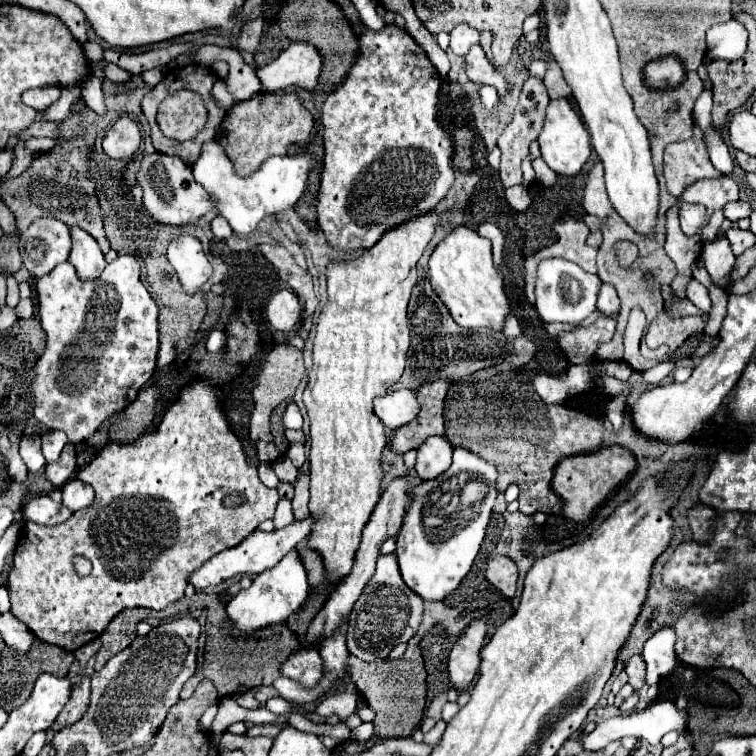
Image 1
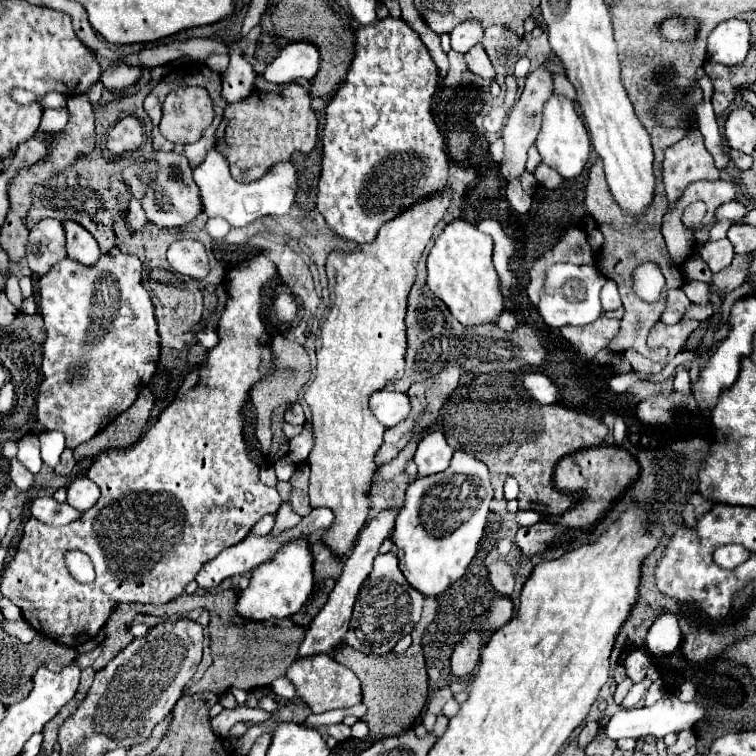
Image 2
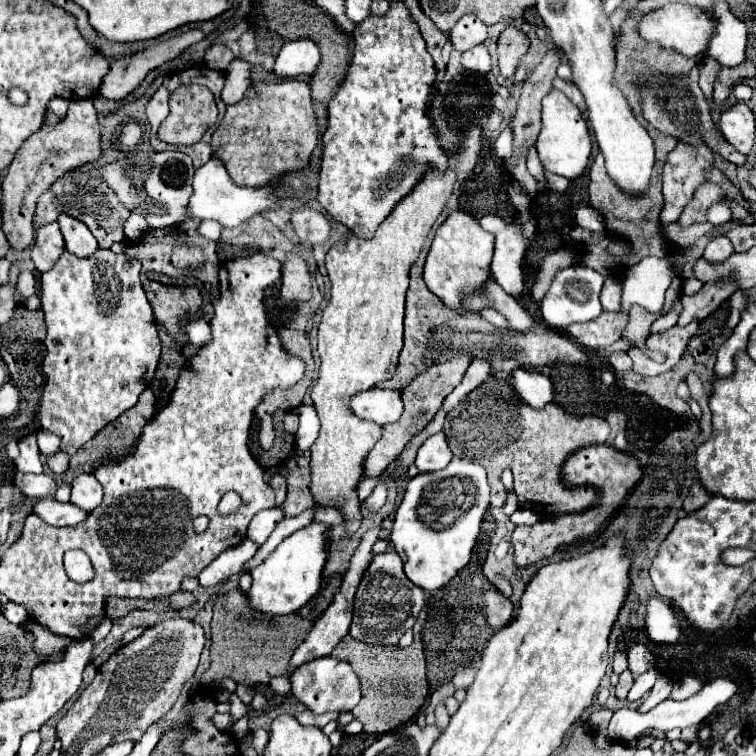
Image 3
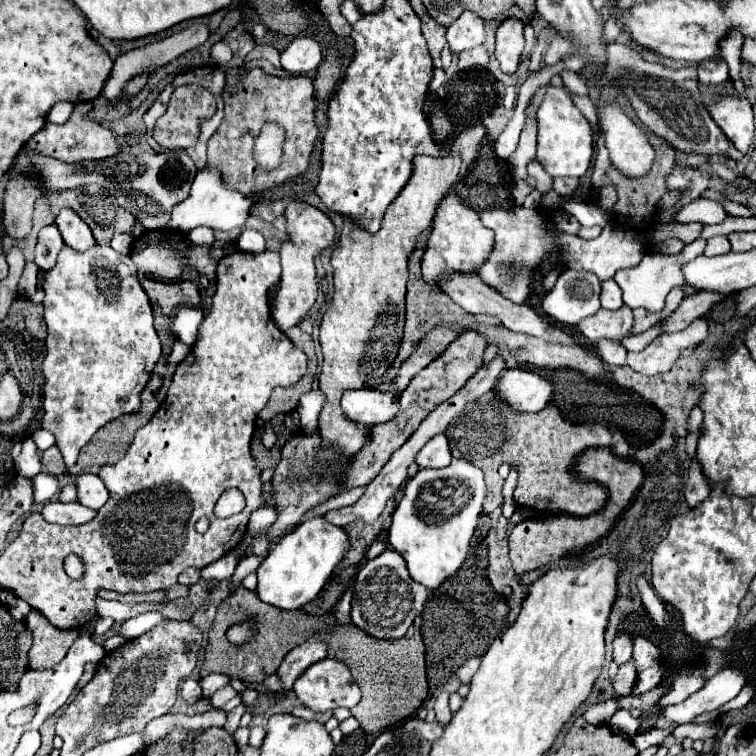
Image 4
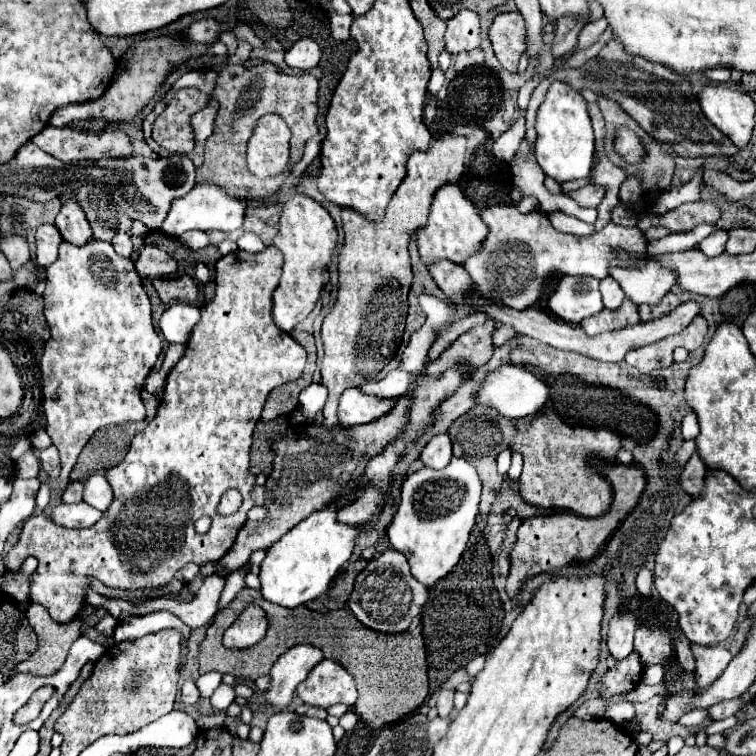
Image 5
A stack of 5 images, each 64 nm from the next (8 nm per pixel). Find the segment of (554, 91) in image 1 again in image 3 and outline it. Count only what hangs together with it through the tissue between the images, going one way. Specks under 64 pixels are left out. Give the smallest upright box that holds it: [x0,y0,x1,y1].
[554,78,588,112]

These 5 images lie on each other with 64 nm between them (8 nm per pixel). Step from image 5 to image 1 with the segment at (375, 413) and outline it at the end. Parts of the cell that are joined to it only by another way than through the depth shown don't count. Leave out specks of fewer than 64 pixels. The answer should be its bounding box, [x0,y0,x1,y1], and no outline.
[374,390,420,430]

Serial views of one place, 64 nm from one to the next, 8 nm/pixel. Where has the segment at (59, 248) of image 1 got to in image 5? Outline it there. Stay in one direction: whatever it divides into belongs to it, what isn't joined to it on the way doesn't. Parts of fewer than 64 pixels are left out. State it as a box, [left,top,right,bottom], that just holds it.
[36,224,62,268]

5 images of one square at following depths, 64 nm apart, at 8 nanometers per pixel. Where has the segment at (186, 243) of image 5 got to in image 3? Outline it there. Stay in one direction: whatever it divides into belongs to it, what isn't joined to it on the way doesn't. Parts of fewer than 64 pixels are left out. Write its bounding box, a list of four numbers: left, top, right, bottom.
[198,222,222,240]

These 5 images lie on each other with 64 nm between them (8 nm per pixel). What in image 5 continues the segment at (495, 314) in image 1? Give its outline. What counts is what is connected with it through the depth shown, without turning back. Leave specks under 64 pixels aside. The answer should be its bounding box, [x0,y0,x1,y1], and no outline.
[416,182,488,264]

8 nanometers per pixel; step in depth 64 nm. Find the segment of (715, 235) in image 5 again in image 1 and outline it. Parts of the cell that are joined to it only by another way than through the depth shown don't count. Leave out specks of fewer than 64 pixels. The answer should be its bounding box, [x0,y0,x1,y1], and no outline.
[702,238,734,286]

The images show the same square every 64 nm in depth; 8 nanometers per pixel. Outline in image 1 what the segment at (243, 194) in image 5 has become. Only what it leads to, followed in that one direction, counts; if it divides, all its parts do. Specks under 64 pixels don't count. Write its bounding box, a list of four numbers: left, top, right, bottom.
[216,92,314,176]

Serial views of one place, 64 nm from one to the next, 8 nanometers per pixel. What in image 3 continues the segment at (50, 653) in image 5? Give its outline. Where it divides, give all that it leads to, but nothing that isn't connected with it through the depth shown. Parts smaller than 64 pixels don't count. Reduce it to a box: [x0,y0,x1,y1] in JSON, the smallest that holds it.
[28,618,72,660]

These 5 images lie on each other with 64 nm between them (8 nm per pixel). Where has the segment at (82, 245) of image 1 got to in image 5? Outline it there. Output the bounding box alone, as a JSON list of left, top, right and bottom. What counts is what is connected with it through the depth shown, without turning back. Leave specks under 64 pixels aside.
[56,198,92,244]

